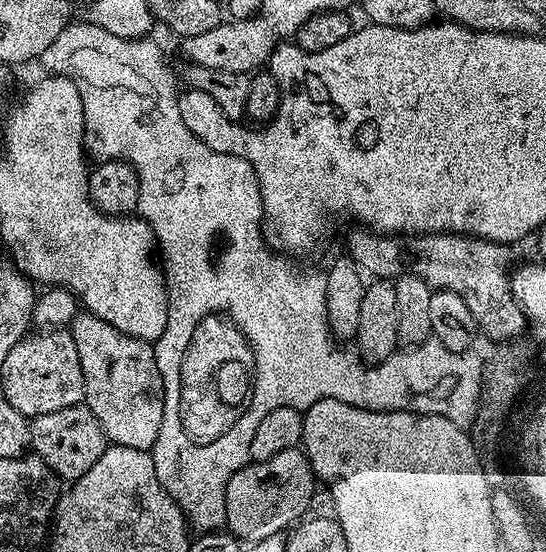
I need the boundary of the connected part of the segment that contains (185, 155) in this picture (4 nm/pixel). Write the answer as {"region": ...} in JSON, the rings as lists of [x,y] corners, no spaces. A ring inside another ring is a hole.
{"region":[[[70,22],[59,34],[59,38],[55,38],[55,42],[51,42],[51,46],[47,46],[43,63],[45,63],[44,71],[46,73],[54,76],[66,76],[79,90],[79,98],[83,98],[83,114],[85,115],[83,147],[86,153],[92,159],[94,156],[94,161],[97,162],[125,160],[139,178],[137,212],[141,219],[146,220],[151,226],[153,239],[159,249],[160,259],[163,261],[165,289],[169,291],[167,326],[153,344],[159,374],[163,378],[165,397],[163,398],[163,426],[159,426],[159,438],[155,438],[151,455],[155,462],[155,474],[159,478],[159,482],[172,494],[177,505],[185,513],[186,521],[194,529],[196,529],[195,527],[201,528],[197,530],[206,533],[220,529],[224,525],[227,482],[231,478],[231,474],[235,474],[241,469],[242,464],[250,463],[249,447],[251,438],[255,434],[255,426],[259,426],[259,422],[263,422],[263,418],[267,418],[267,414],[271,414],[271,410],[280,408],[304,410],[323,398],[335,398],[339,402],[362,408],[368,412],[416,412],[418,416],[442,416],[450,420],[452,424],[462,426],[474,423],[479,412],[483,391],[483,360],[476,356],[476,351],[452,352],[438,340],[430,338],[416,346],[402,347],[400,350],[392,352],[385,360],[368,364],[362,361],[360,355],[352,347],[342,346],[331,339],[329,319],[327,318],[325,272],[317,268],[300,268],[293,261],[296,259],[290,258],[280,251],[272,252],[265,245],[266,233],[263,231],[265,211],[255,170],[242,156],[219,154],[215,150],[211,150],[211,146],[199,142],[199,138],[195,138],[195,134],[191,134],[191,130],[187,130],[187,126],[179,114],[179,102],[177,101],[179,87],[177,88],[176,82],[173,81],[173,76],[169,73],[164,58],[161,57],[161,48],[153,41],[153,38],[124,40],[94,24]]]}

